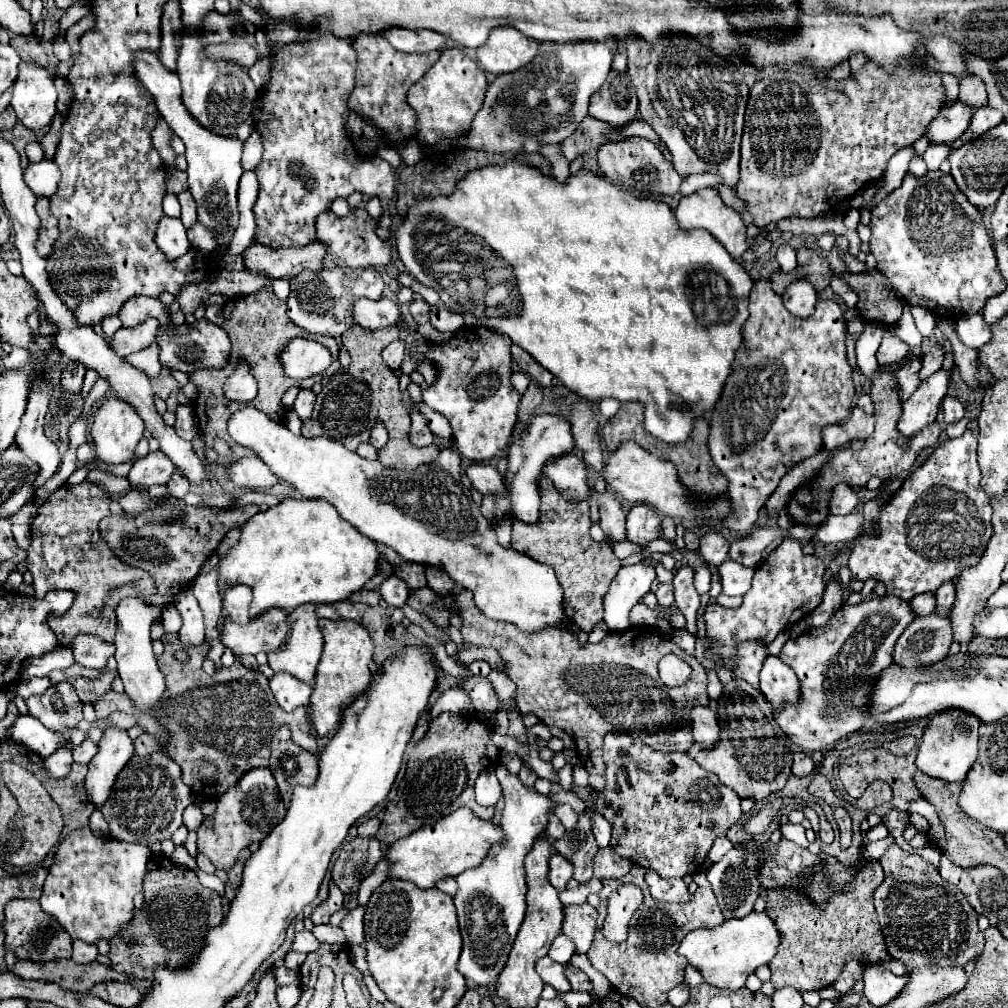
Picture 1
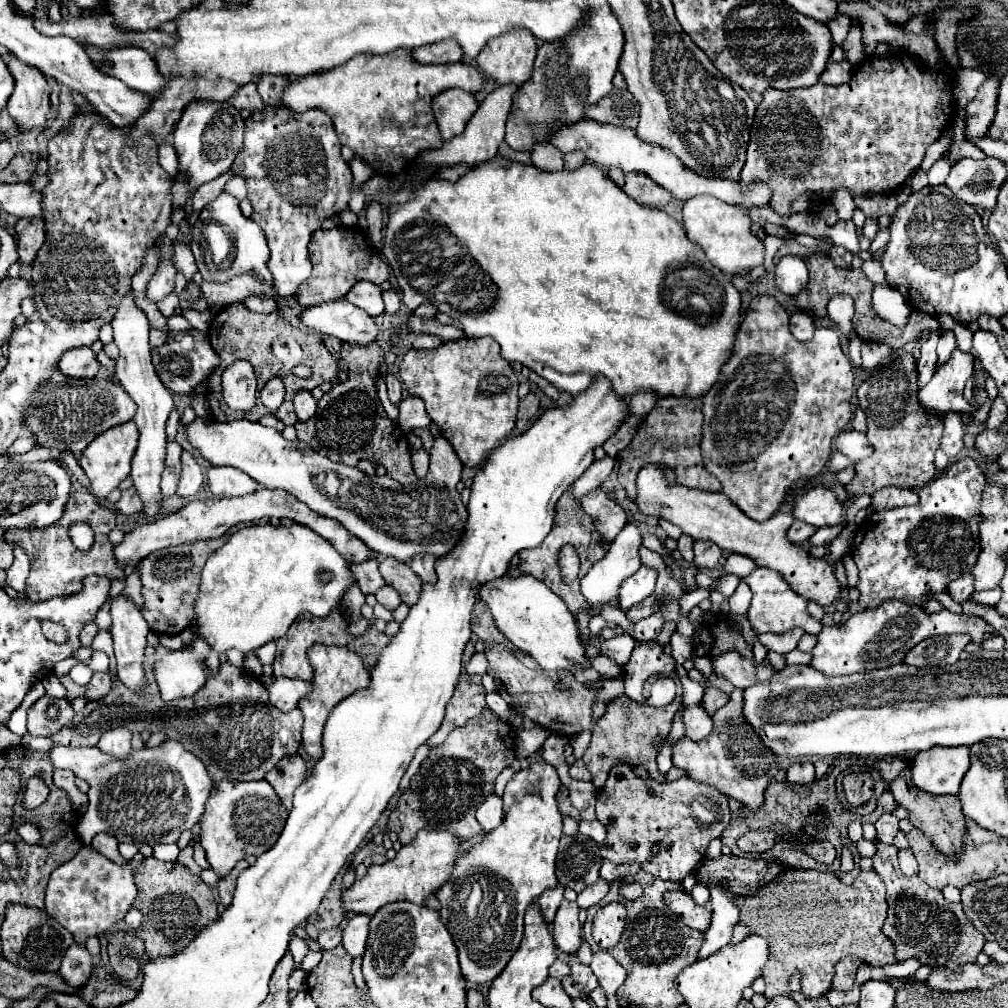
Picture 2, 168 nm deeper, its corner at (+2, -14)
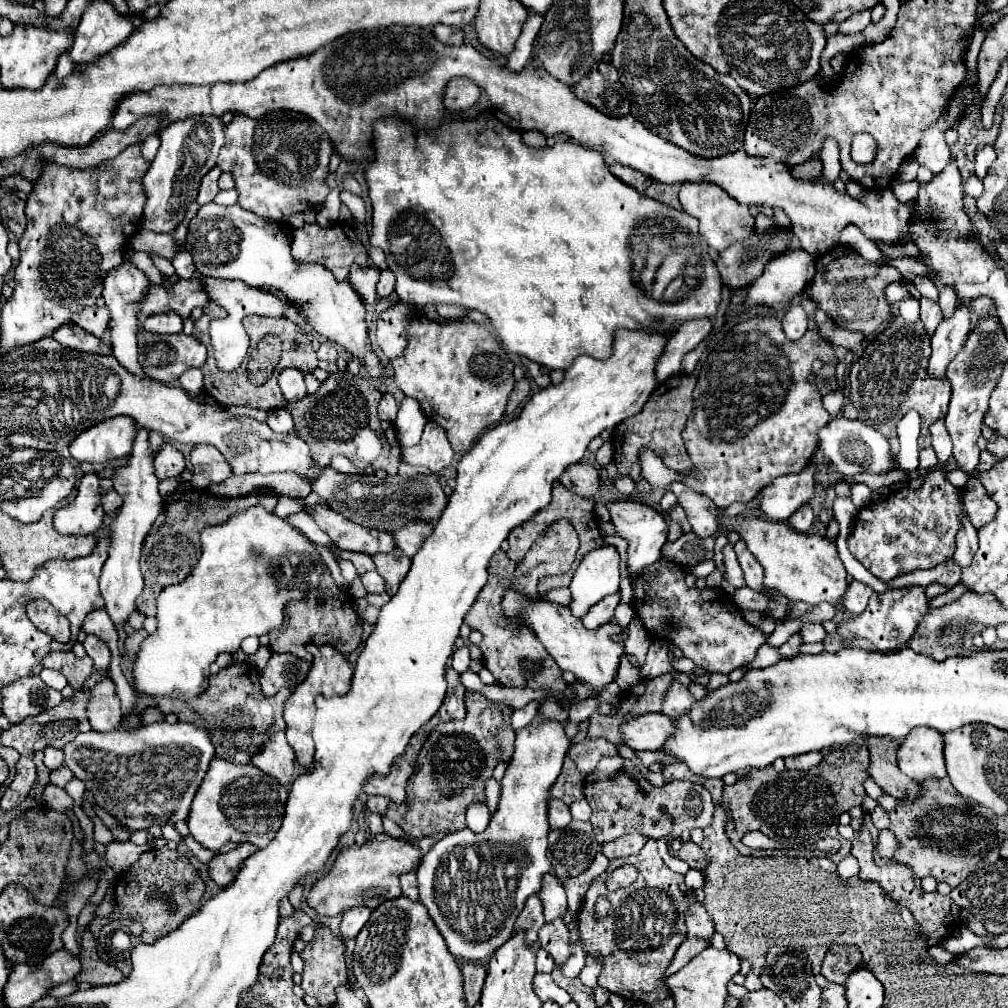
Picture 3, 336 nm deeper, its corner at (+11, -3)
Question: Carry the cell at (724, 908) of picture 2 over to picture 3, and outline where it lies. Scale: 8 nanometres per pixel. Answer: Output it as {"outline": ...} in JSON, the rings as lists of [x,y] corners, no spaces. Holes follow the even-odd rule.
{"outline":[[[684,940],[682,946],[678,948],[678,952],[674,954],[674,960],[672,960],[670,968],[666,968],[666,976],[662,976],[662,982],[664,982],[670,974],[678,972],[684,964],[688,964],[688,962],[690,962],[696,954],[700,954],[706,946],[708,946],[706,940]]]}

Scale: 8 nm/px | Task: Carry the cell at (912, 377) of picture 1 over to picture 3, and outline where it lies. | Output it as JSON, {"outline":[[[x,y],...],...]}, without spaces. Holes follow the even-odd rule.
{"outline":[[[920,298],[920,318],[922,318],[922,322],[926,324],[928,334],[932,336],[932,332],[936,330],[936,326],[938,326],[940,320],[942,320],[942,310],[940,310],[938,302],[928,300],[928,298]]]}

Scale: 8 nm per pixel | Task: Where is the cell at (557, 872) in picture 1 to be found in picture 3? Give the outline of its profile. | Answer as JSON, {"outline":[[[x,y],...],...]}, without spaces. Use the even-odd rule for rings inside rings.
{"outline":[[[534,894],[534,896],[530,896],[526,900],[524,910],[520,912],[520,916],[518,916],[516,924],[514,924],[512,934],[522,930],[524,936],[526,936],[526,944],[532,944],[532,942],[538,940],[538,930],[542,928],[542,922],[544,922],[544,918],[542,918],[542,902]]]}

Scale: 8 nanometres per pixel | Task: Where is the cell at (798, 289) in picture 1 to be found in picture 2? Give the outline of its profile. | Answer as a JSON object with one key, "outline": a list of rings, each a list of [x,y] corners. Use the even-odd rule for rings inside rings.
{"outline":[[[793,311],[791,313],[791,333],[795,335],[795,339],[799,341],[809,341],[813,337],[815,331],[815,323],[813,317],[807,315],[805,311]]]}

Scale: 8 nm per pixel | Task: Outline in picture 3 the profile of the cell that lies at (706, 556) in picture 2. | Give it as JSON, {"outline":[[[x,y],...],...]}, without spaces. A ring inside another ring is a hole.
{"outline":[[[672,482],[670,490],[678,496],[678,502],[684,508],[684,512],[688,516],[688,522],[692,524],[692,530],[698,536],[702,536],[702,538],[714,536],[720,530],[718,516],[722,516],[722,512],[720,512],[720,508],[716,508],[712,504],[710,498],[690,490],[682,482]]]}

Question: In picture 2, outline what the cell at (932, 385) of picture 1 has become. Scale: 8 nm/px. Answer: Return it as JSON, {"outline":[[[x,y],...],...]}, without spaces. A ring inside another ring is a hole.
{"outline":[[[955,349],[951,359],[939,367],[933,379],[919,391],[919,405],[933,415],[943,417],[949,411],[967,413],[971,403],[965,399],[965,383],[973,377],[973,357]]]}

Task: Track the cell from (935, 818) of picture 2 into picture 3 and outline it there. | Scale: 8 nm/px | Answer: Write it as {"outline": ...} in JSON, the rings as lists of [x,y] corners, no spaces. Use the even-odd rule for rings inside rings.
{"outline":[[[872,736],[870,740],[866,740],[866,746],[870,750],[868,774],[884,792],[892,794],[894,798],[912,798],[918,794],[918,782],[910,780],[898,770],[896,752],[900,742]]]}

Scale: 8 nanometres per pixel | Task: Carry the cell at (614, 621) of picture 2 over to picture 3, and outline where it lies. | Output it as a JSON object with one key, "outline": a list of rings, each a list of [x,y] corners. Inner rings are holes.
{"outline":[[[568,587],[554,588],[554,590],[546,592],[546,594],[542,594],[542,598],[544,598],[544,600],[550,600],[550,602],[558,602],[558,604],[564,604],[564,606],[566,606],[566,602],[570,602],[572,599],[570,589]]]}

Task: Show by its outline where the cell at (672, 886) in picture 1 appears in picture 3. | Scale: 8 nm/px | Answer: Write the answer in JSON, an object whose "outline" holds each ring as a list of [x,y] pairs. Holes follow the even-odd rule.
{"outline":[[[692,904],[686,910],[686,928],[688,928],[688,938],[711,940],[714,934],[714,924],[702,904]]]}

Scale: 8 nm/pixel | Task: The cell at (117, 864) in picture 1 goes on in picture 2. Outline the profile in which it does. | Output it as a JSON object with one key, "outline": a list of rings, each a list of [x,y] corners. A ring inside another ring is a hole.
{"outline":[[[81,847],[71,861],[59,865],[51,873],[45,893],[45,911],[67,931],[71,931],[75,943],[85,947],[89,937],[99,937],[117,921],[123,921],[125,913],[131,909],[137,895],[135,869],[139,861],[143,861],[141,853],[129,859],[125,865],[117,865],[95,849]]]}

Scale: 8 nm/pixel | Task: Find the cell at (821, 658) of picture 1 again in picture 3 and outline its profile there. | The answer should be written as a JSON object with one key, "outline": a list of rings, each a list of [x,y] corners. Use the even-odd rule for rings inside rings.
{"outline":[[[906,586],[900,590],[886,590],[884,594],[872,594],[868,608],[858,614],[856,618],[846,618],[838,624],[838,632],[836,634],[828,634],[824,640],[824,646],[828,652],[836,652],[844,646],[852,646],[852,648],[864,648],[864,650],[872,650],[872,652],[890,652],[896,646],[904,646],[918,622],[930,612],[928,608],[928,598],[924,594],[924,588],[920,586]]]}

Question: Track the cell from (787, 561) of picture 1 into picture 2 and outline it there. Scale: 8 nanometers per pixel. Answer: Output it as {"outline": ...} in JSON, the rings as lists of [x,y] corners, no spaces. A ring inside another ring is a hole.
{"outline":[[[759,567],[749,577],[745,577],[745,581],[749,583],[749,587],[753,591],[753,599],[747,609],[747,619],[757,633],[777,633],[779,635],[779,633],[787,633],[795,627],[801,627],[803,631],[807,631],[811,635],[817,635],[821,631],[823,625],[817,619],[813,619],[807,611],[807,599],[803,599],[799,593],[791,591],[791,587],[783,579],[783,575],[777,575],[777,571]]]}

